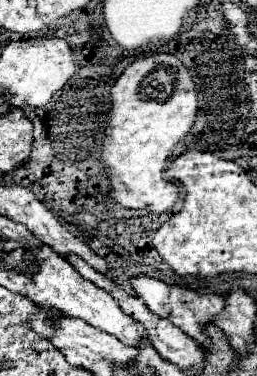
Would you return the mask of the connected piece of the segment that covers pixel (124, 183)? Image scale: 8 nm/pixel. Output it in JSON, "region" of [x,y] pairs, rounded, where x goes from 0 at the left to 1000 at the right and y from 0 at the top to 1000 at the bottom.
{"region":[[[673,141],[564,146],[556,157],[518,162],[455,210],[455,221],[432,237],[432,274],[432,316],[424,338],[409,343],[393,407],[401,444],[440,497],[432,524],[502,556],[580,556],[603,566],[658,561],[696,529],[696,503],[673,481],[634,476],[634,455],[658,439],[665,396],[743,348],[774,279],[774,247],[735,199],[735,184]]]}

